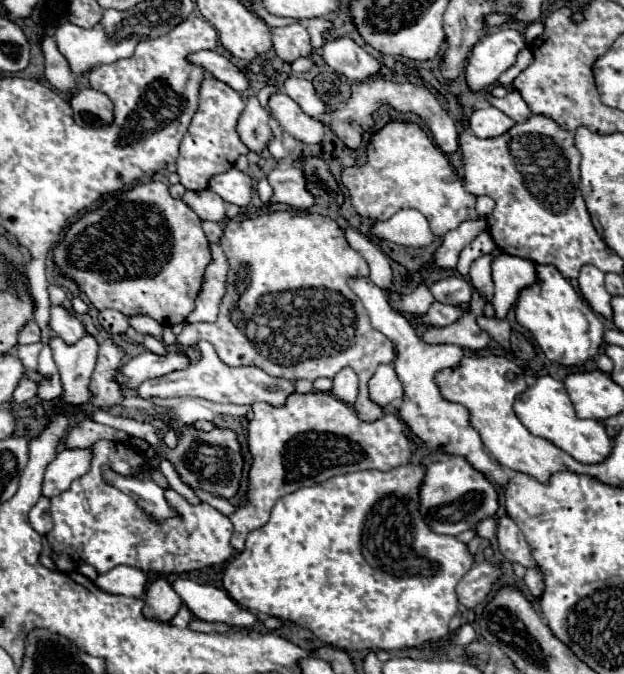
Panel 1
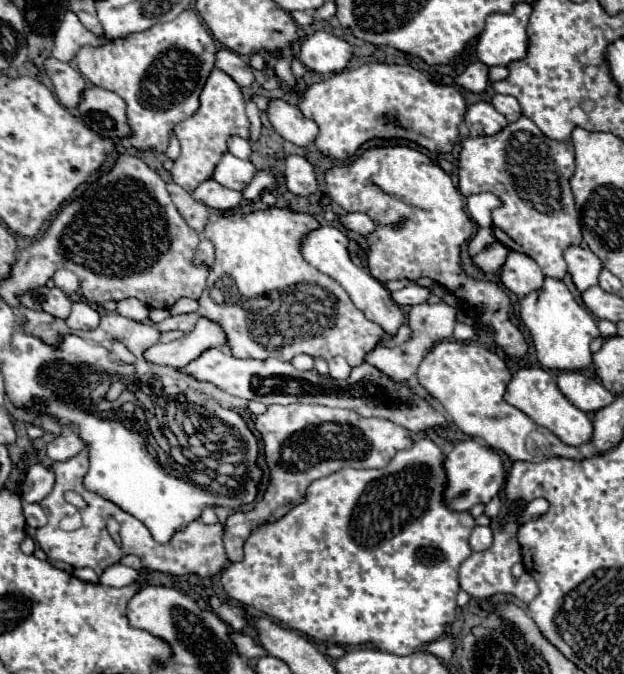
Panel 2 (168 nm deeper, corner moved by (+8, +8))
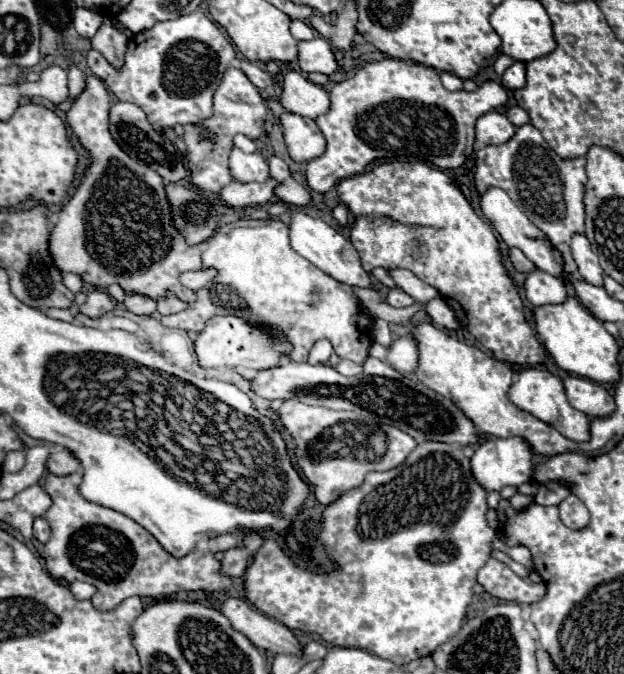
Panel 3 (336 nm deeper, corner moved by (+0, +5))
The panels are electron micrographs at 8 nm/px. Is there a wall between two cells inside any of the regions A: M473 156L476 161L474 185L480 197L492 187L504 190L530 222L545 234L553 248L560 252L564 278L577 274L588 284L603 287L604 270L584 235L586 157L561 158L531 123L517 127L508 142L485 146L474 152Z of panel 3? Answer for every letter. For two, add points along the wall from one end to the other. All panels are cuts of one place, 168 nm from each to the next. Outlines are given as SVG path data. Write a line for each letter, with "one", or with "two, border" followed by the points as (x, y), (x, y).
A: two, border (583, 235), (576, 234), (570, 240), (570, 252), (576, 265), (577, 273)

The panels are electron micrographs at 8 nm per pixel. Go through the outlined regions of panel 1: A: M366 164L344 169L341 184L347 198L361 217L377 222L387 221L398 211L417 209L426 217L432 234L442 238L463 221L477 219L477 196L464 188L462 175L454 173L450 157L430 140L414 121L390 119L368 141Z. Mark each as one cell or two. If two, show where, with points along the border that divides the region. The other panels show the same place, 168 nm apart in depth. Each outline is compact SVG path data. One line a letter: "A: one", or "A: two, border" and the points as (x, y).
A: one

